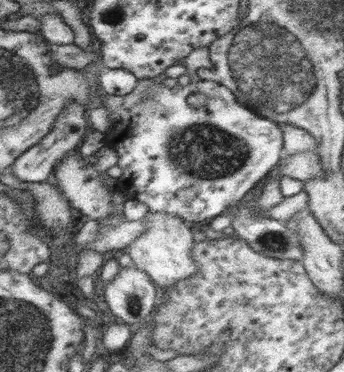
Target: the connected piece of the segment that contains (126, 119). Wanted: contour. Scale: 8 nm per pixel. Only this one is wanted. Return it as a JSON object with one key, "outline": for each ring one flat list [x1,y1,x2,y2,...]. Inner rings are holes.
{"outline":[[141,78,127,95,101,95,98,101,99,106,109,112,111,127,107,130,107,142,115,149,117,165,122,169,122,175,115,180,116,190,126,198,139,200,152,212,176,215,189,225,232,211,270,170,278,166,283,156,280,125,240,104,236,95,219,82,201,79,186,86,177,84,168,88,163,82],[146,90,158,92,164,104,144,106,142,96],[194,93,206,95,204,106,194,108,188,104,188,97]]}

